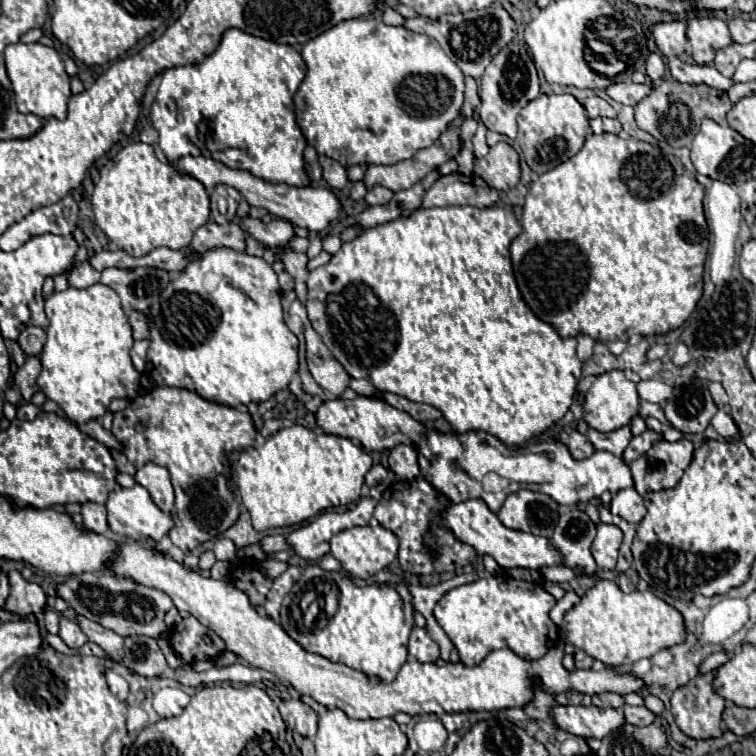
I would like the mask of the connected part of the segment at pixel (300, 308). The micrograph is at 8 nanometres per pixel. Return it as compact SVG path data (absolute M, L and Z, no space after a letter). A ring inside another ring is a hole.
M297 300L294 301L289 313L296 312L301 315L301 320L305 321L305 339L307 339L307 365L309 371L313 375L313 379L329 393L333 395L341 395L347 387L349 387L349 373L343 369L343 365L339 361L335 361L329 353L329 349L323 345L321 337L313 331L310 321L307 316L307 311L304 305Z

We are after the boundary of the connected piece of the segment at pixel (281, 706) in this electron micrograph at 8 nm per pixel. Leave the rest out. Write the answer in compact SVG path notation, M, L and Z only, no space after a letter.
M301 699L283 700L277 704L278 710L288 729L305 737L315 737L317 733L317 713L305 705Z

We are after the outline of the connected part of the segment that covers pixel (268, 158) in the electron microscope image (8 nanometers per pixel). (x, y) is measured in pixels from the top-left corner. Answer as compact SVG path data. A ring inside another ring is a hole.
M227 29L219 47L197 65L183 65L163 71L159 89L167 89L173 97L179 113L181 131L191 143L195 143L203 155L209 155L229 169L243 169L269 183L285 183L291 187L311 185L305 173L303 149L307 145L293 113L293 93L305 77L305 61L291 45L279 45L261 37L253 37L239 29ZM237 149L239 155L219 155L223 151Z

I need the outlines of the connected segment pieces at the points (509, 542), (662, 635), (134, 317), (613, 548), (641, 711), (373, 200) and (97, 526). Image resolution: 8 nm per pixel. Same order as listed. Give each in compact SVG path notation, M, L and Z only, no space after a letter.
M469 499L463 503L453 503L443 517L439 517L439 523L445 525L447 529L453 531L453 535L467 545L473 545L477 555L491 555L501 567L511 569L511 567L525 567L525 569L539 569L539 567L555 567L563 565L561 553L551 545L549 539L545 537L535 537L531 533L507 529L497 515L485 505L483 499Z
M599 579L587 589L579 603L565 613L559 629L565 643L575 645L605 665L631 665L655 655L659 649L685 641L683 617L675 607L649 591L623 593L617 583L609 579Z
M127 313L129 315L129 323L133 327L133 339L147 339L149 337L149 329L147 329L147 321L143 313Z
M601 523L597 527L597 537L591 545L591 555L593 555L599 569L603 569L603 571L615 569L621 541L623 541L623 533L619 527L605 525L605 523Z
M623 705L623 715L625 715L625 721L631 723L631 725L637 725L637 727L643 727L643 725L651 725L655 715L647 709L647 707L631 707L631 705Z
M375 185L375 187L371 187L371 189L367 191L365 201L367 201L369 205L385 205L385 203L391 201L391 197L393 197L393 191L391 191L391 189L381 187L381 185Z
M83 503L81 505L81 515L83 515L83 525L95 533L107 533L109 525L105 521L105 505L101 503Z

